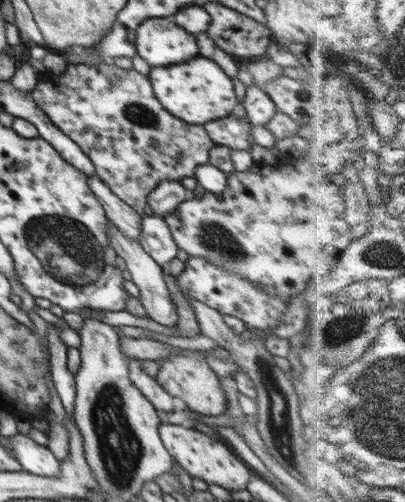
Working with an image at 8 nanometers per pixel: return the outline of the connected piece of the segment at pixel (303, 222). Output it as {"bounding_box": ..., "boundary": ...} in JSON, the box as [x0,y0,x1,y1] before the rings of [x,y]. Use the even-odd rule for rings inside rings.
{"bounding_box":[164,70,366,303],"boundary":[[[344,70],[325,72],[320,77],[328,84],[326,95],[330,116],[324,125],[324,135],[322,125],[316,125],[316,135],[310,135],[305,145],[295,144],[286,165],[270,167],[266,163],[253,163],[246,171],[235,169],[228,173],[227,186],[220,193],[205,191],[183,201],[177,210],[164,218],[177,247],[189,257],[203,257],[227,271],[235,271],[274,297],[298,299],[294,303],[307,302],[310,275],[324,275],[337,267],[343,253],[354,241],[341,177],[345,165],[361,162],[366,152],[366,141],[354,113],[354,106],[358,104],[354,93],[356,79]],[[238,217],[246,217],[246,221],[238,225]],[[296,235],[298,243],[294,243]],[[284,259],[288,259],[290,273],[284,267]],[[284,279],[288,279],[288,285],[306,289],[284,289]]]}

